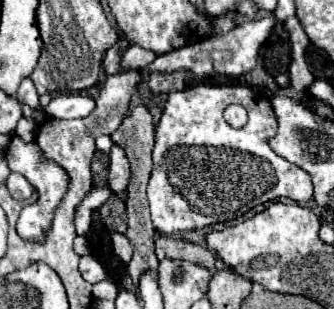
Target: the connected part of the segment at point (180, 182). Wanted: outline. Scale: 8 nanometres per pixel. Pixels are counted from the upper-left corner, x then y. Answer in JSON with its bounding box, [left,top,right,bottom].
[148,85,314,235]

